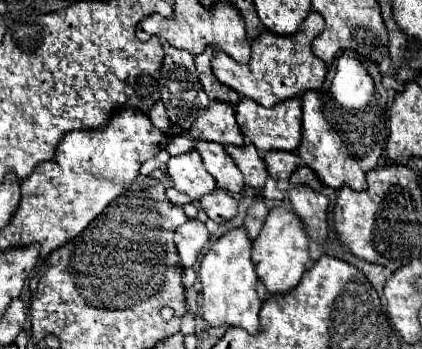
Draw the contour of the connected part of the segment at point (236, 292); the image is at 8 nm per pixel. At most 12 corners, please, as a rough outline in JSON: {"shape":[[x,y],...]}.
{"shape":[[244,227],[200,263],[200,315],[258,333],[258,275]]}

